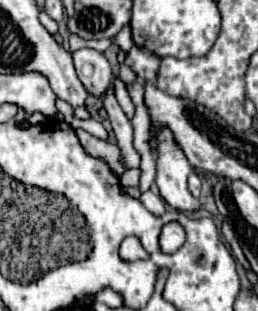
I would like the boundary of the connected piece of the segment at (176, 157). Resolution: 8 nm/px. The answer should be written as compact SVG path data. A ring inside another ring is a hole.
M158 129L158 163L156 163L156 185L162 199L176 211L192 213L200 211L202 203L188 191L186 179L194 171L184 159L182 151L174 143L174 137L166 129Z

